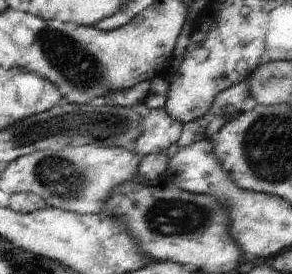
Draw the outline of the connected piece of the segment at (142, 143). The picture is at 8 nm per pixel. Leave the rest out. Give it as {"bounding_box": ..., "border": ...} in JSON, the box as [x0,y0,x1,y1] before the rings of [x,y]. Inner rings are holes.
{"bounding_box":[135,109,182,155],"border":[[[141,109],[143,119],[143,133],[135,141],[135,153],[149,155],[149,153],[166,153],[167,149],[178,143],[182,124],[161,109]]]}

